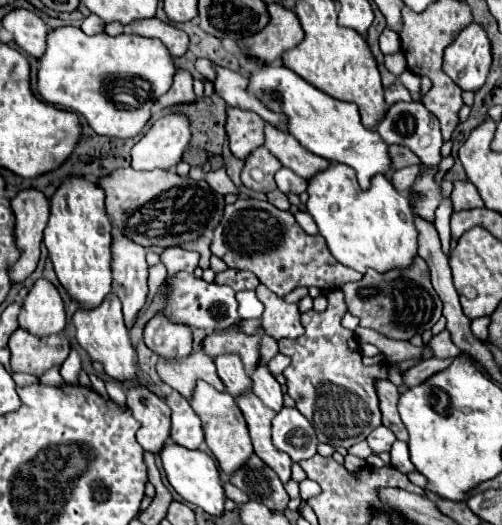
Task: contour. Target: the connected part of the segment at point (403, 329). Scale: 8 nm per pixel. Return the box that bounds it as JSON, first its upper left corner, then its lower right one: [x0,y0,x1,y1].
[340,258,442,340]

